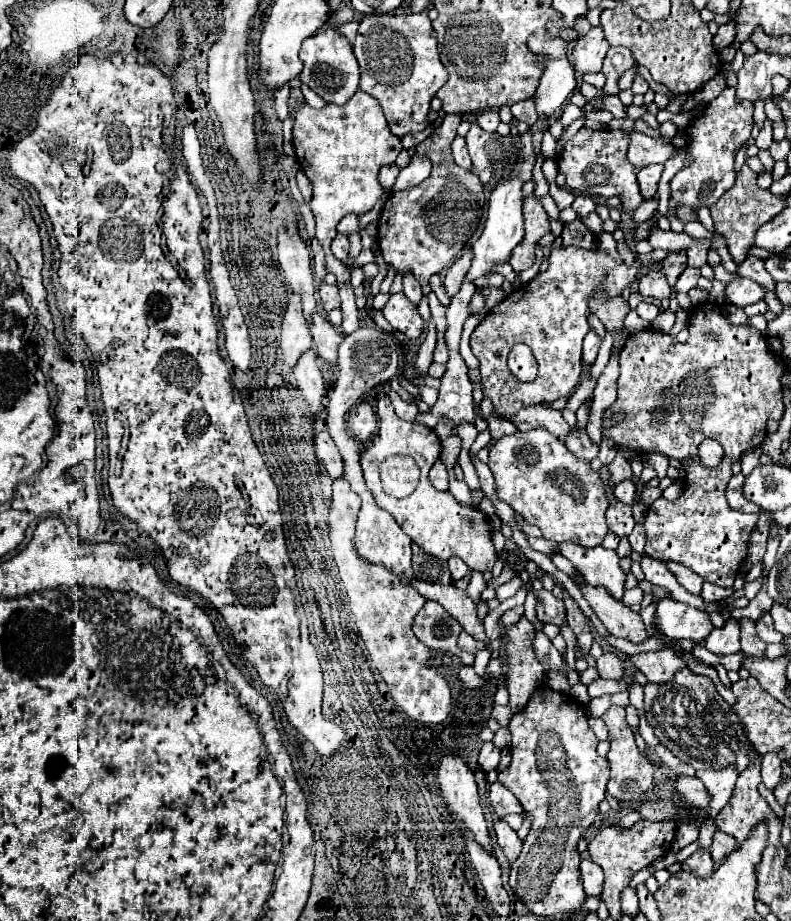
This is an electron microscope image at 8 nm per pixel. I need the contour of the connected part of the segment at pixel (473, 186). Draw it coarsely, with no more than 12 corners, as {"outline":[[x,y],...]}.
{"outline":[[461,115],[416,147],[431,175],[391,193],[383,259],[419,283],[455,261],[483,215],[483,183],[451,157]]}

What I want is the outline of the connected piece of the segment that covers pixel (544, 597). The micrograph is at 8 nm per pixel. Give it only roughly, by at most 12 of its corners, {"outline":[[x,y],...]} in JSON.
{"outline":[[539,589],[535,611],[539,621],[561,627],[563,601],[551,591]]}

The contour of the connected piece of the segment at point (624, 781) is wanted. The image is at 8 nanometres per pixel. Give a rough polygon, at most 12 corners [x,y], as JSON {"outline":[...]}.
{"outline":[[609,707],[611,779],[607,793],[639,799],[653,765],[635,745],[623,707]]}

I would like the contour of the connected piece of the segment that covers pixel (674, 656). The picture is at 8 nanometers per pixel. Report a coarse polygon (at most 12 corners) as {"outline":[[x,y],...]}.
{"outline":[[663,649],[631,657],[649,683],[671,681],[687,667],[679,651]]}

